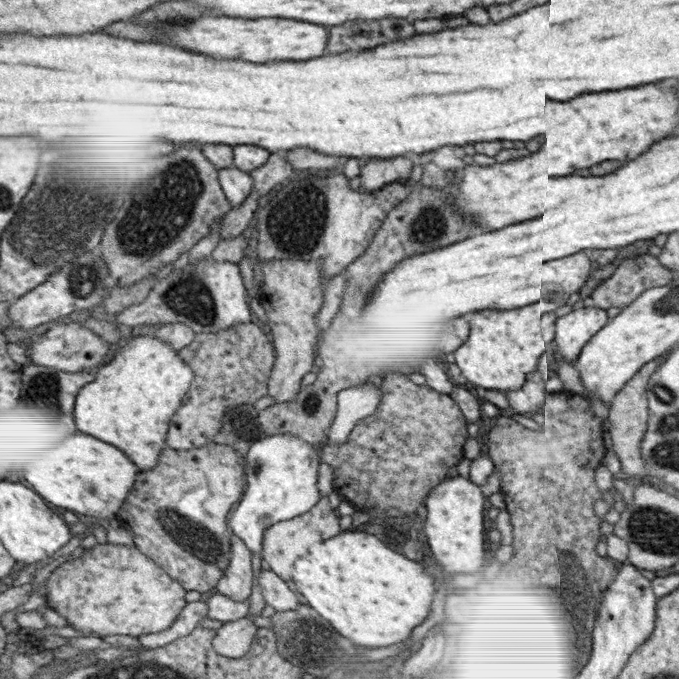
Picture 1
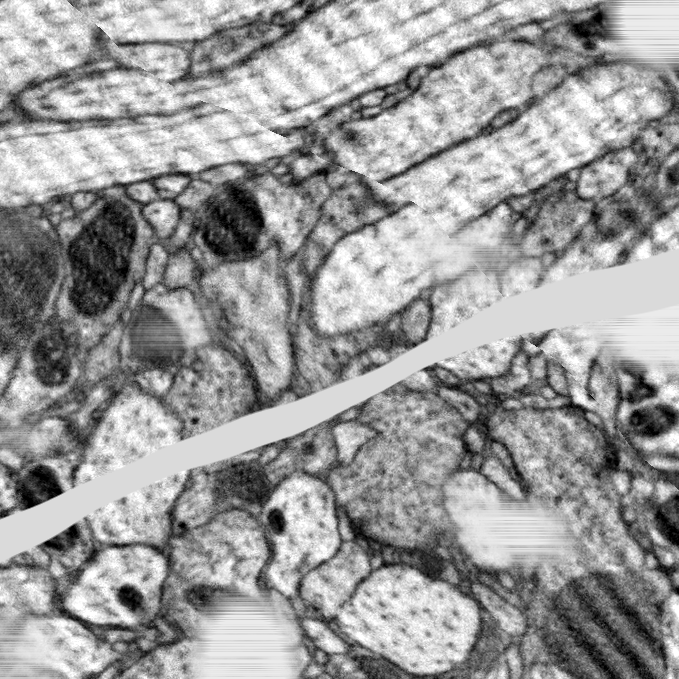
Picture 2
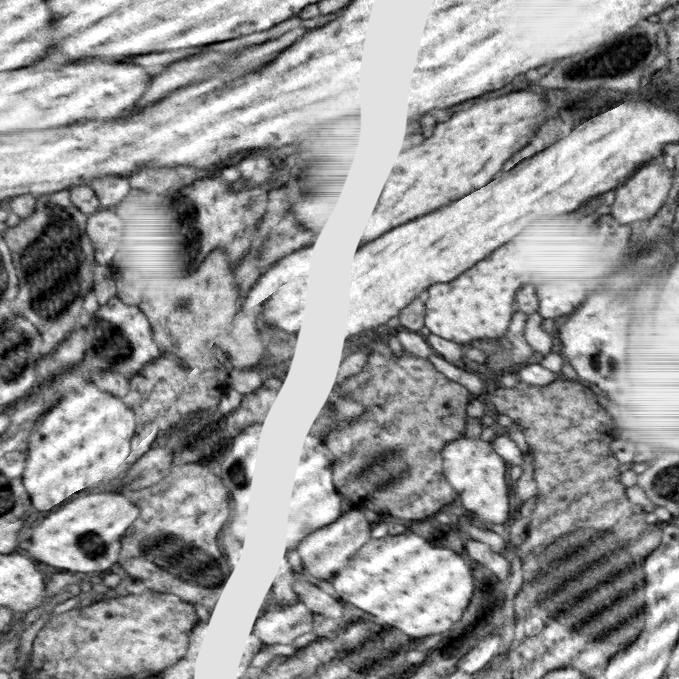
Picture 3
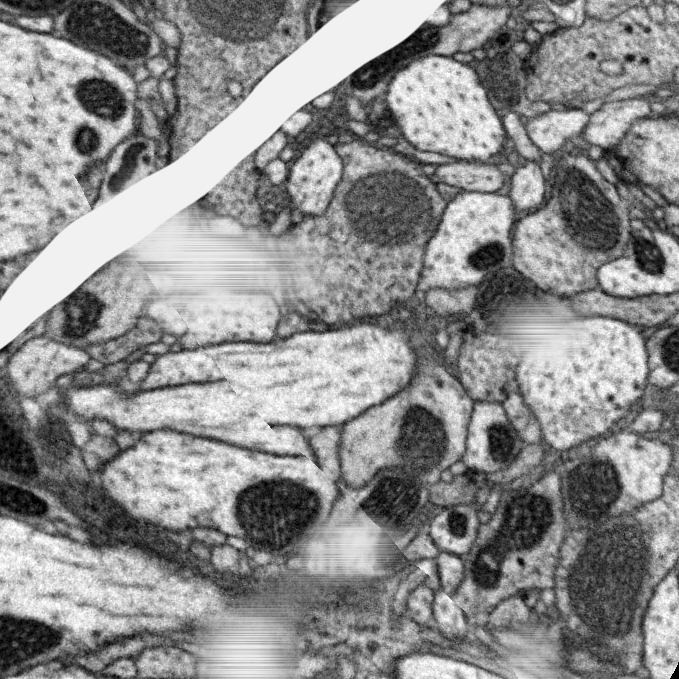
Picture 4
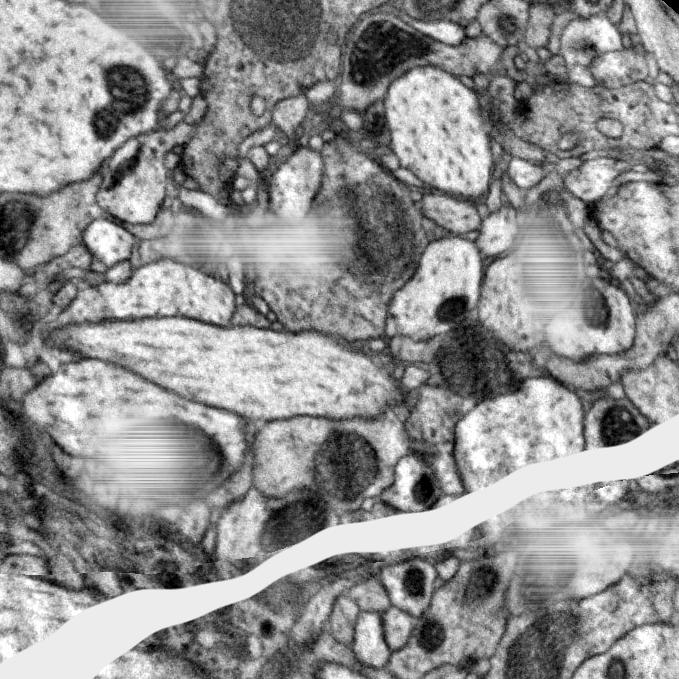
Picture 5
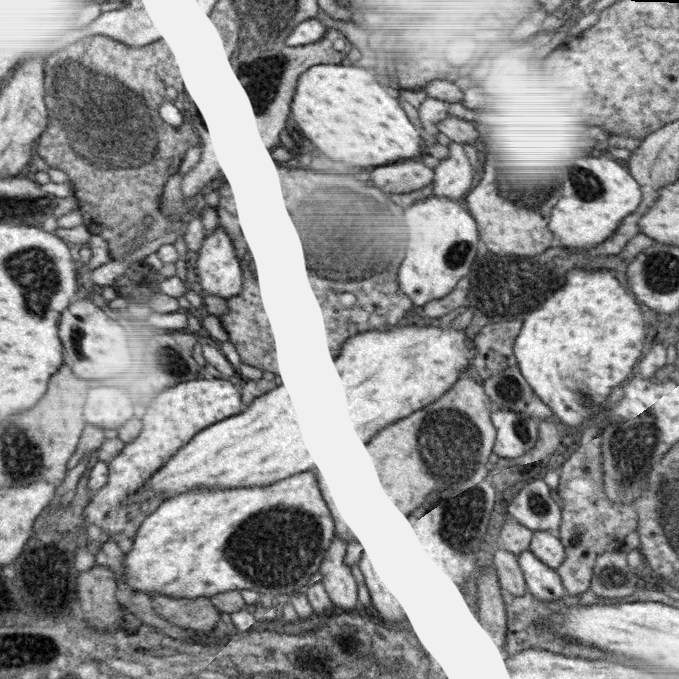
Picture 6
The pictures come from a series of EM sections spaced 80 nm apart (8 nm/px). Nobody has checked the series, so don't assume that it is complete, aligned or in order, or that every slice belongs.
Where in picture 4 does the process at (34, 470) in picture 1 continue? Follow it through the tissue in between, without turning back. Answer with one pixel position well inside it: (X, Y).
(653, 261)

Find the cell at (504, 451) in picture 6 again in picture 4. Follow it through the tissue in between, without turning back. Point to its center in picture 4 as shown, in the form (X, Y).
(490, 444)

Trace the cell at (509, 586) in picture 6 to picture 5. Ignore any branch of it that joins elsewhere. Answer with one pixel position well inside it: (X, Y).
(340, 624)

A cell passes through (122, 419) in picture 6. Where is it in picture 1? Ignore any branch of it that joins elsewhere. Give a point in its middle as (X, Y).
(572, 331)

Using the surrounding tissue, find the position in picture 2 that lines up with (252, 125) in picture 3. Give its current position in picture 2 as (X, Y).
(280, 102)

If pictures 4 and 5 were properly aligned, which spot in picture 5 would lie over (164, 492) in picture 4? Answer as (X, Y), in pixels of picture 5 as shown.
(67, 420)

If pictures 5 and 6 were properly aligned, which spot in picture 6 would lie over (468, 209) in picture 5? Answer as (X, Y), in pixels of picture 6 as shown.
(417, 165)

